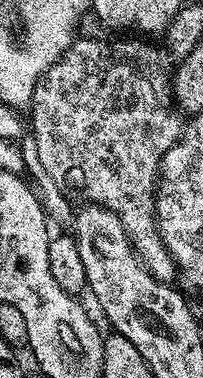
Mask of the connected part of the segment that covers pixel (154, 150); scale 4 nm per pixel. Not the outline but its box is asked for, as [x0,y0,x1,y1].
[32,37,184,284]

